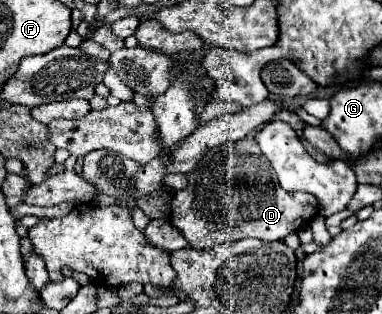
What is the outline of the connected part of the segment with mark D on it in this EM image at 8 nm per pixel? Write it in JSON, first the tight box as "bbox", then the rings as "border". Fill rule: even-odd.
{"bbox":[170,133,318,249],"border":[[[254,133],[238,143],[224,143],[224,149],[210,149],[198,167],[190,171],[188,185],[172,195],[170,201],[170,223],[186,237],[190,247],[208,249],[220,243],[234,243],[246,237],[256,237],[262,241],[282,241],[288,233],[296,233],[308,221],[318,215],[318,201],[310,193],[286,193],[278,187],[278,181],[272,173],[268,173],[268,161],[262,157]]]}

